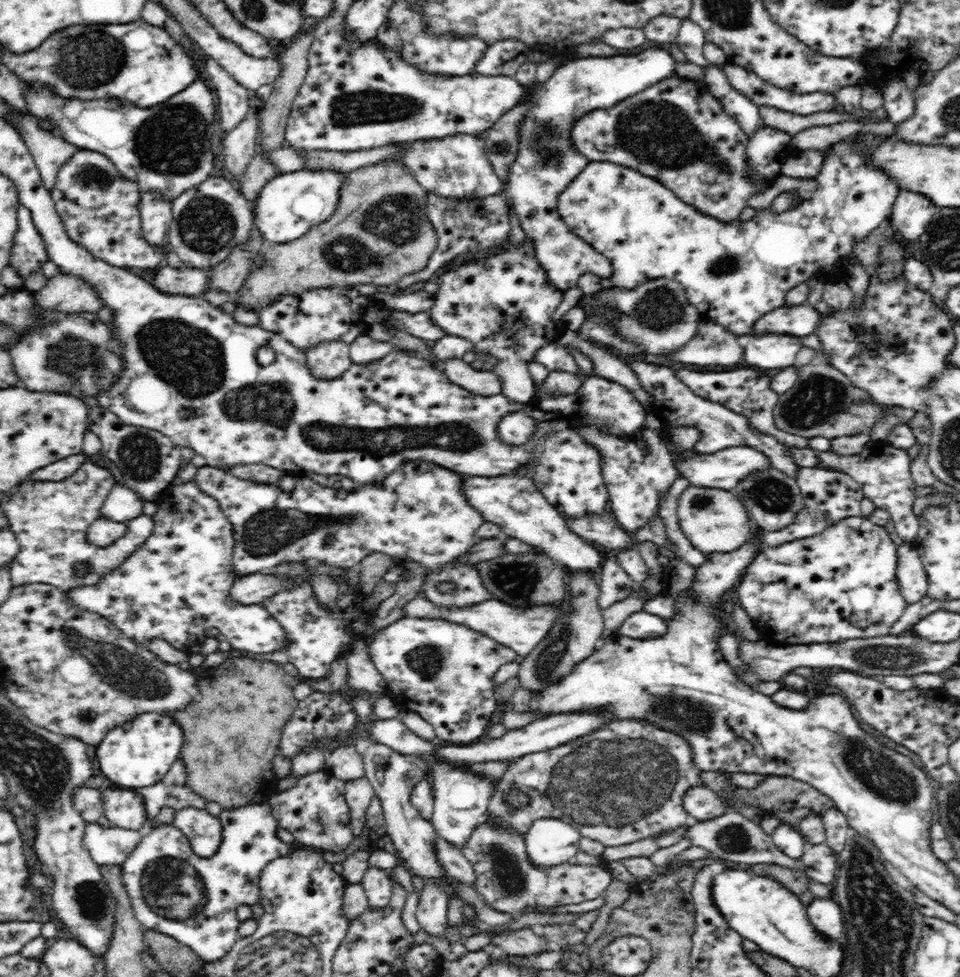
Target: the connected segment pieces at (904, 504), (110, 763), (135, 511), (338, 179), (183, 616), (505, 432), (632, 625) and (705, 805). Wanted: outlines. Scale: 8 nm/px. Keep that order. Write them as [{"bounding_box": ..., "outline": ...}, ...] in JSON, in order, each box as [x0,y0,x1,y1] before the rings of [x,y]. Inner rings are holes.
[{"bounding_box":[818,445,919,543],"outline":[[[869,445],[865,450],[854,456],[841,456],[831,450],[819,452],[818,463],[820,467],[835,468],[840,474],[846,474],[861,487],[864,497],[870,499],[877,508],[886,509],[890,513],[896,534],[905,543],[913,542],[919,536],[919,516],[912,511],[912,504],[917,500],[916,484],[911,473],[911,460],[905,449],[897,449],[891,445],[882,450]]]},{"bounding_box":[94,712,183,790],"outline":[[[156,712],[140,713],[132,720],[123,722],[108,731],[95,746],[94,758],[100,764],[102,778],[106,778],[108,783],[111,783],[114,787],[137,790],[160,782],[170,770],[173,762],[179,759],[183,744],[182,729],[170,715],[162,715]]]},{"bounding_box":[100,482,146,523],"outline":[[[117,482],[110,492],[104,506],[100,508],[100,518],[117,523],[127,523],[129,520],[143,514],[142,506],[146,500],[141,498],[126,484]]]},{"bounding_box":[253,170,344,244],"outline":[[[306,170],[280,173],[268,181],[253,202],[253,224],[267,244],[295,241],[312,226],[324,224],[336,212],[344,174],[335,170]]]},{"bounding_box":[64,480,287,657],"outline":[[[189,480],[184,484],[173,484],[168,491],[159,500],[157,511],[151,516],[154,521],[154,528],[152,534],[148,537],[148,540],[142,544],[139,550],[136,550],[120,567],[114,568],[112,572],[104,574],[100,578],[100,582],[92,584],[92,586],[76,586],[76,588],[70,588],[68,591],[64,591],[68,595],[68,601],[74,603],[74,605],[80,607],[80,609],[86,609],[92,613],[98,613],[102,615],[106,620],[112,621],[112,625],[116,625],[116,629],[124,631],[124,636],[130,641],[140,643],[147,646],[147,642],[150,639],[162,638],[174,648],[187,652],[187,653],[200,653],[200,648],[206,640],[206,629],[218,628],[226,640],[230,642],[231,648],[236,650],[242,650],[251,652],[259,657],[267,657],[269,654],[276,651],[285,649],[287,647],[287,638],[285,638],[285,632],[280,623],[262,606],[262,604],[244,604],[240,601],[234,601],[230,597],[230,590],[232,590],[232,584],[240,575],[236,573],[233,566],[233,551],[235,548],[235,540],[232,532],[232,525],[228,522],[228,519],[222,514],[218,501],[208,495],[204,494],[198,485],[194,483],[194,480]]]},{"bounding_box":[498,404,536,446],"outline":[[[532,404],[518,407],[516,414],[506,414],[498,422],[498,437],[506,445],[523,446],[536,433],[536,419],[531,415]]]},{"bounding_box":[618,610,666,639],"outline":[[[644,610],[634,612],[621,623],[618,634],[632,639],[662,636],[666,632],[666,619]]]},{"bounding_box":[682,785,730,821],"outline":[[[707,785],[691,786],[682,797],[685,811],[698,821],[716,818],[730,810],[730,807]]]}]

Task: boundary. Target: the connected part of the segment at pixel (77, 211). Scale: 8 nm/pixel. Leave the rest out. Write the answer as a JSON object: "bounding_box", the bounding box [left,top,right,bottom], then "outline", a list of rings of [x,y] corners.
{"bounding_box":[50,149,164,272],"outline":[[[79,149],[76,154],[64,166],[60,167],[56,176],[56,182],[50,190],[52,200],[55,202],[57,214],[63,221],[68,236],[72,241],[82,245],[88,253],[108,264],[129,270],[146,272],[156,268],[162,258],[164,251],[162,246],[154,246],[148,242],[142,234],[139,202],[141,194],[138,185],[124,178],[113,165],[113,162],[103,154],[92,150]]]}

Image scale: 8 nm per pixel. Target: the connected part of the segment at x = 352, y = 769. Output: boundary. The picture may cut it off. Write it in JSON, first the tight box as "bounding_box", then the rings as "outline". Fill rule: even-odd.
{"bounding_box":[325,745,365,781],"outline":[[[344,745],[332,750],[326,756],[325,766],[330,774],[343,781],[365,777],[362,755],[360,755],[354,745]]]}

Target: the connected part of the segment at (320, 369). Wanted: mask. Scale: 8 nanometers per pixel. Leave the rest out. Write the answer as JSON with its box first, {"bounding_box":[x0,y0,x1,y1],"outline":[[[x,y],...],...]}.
{"bounding_box":[306,340,349,378],"outline":[[[340,340],[322,342],[314,348],[306,350],[306,362],[312,376],[316,378],[340,378],[349,366],[349,345]]]}

